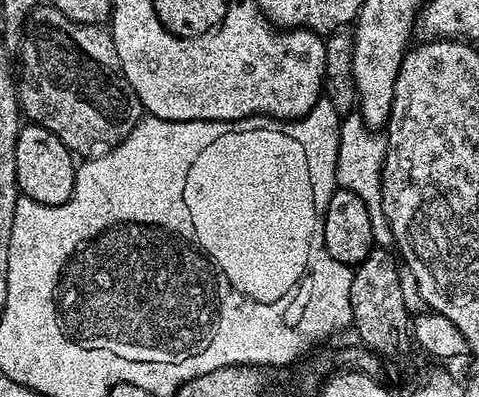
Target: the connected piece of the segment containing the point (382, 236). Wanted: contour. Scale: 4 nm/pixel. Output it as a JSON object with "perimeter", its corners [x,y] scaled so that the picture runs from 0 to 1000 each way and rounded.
{"perimeter":[[[733,285],[712,297],[701,458],[708,479],[729,481],[756,501],[756,516],[764,521],[764,537],[772,542],[777,610],[793,627],[820,620],[814,557],[806,557],[797,526],[797,426],[808,373],[808,348],[791,327],[766,320],[752,287]]]}

